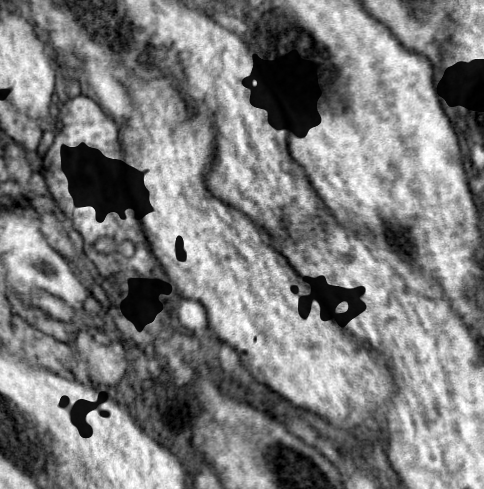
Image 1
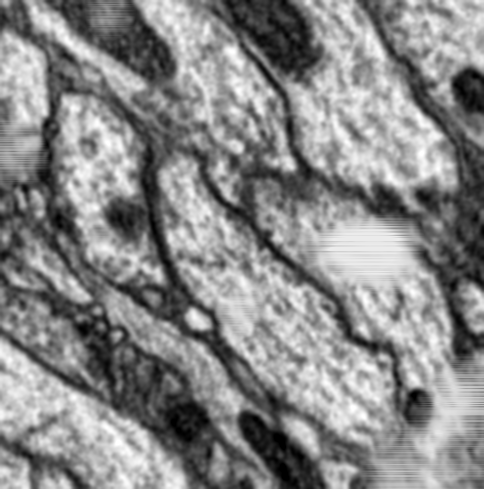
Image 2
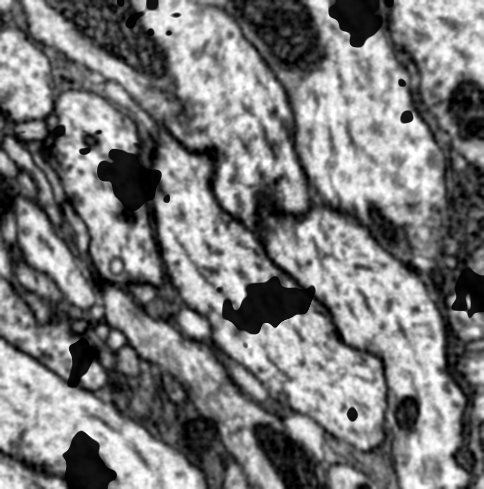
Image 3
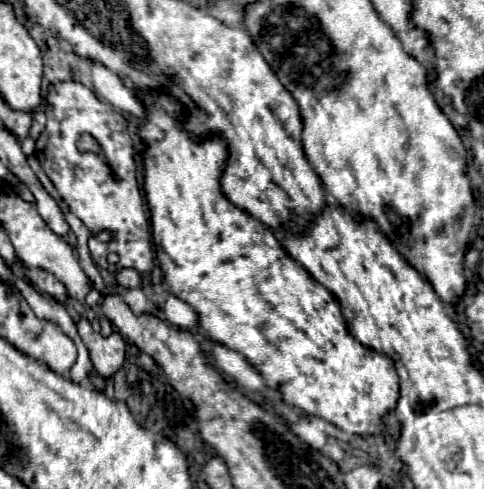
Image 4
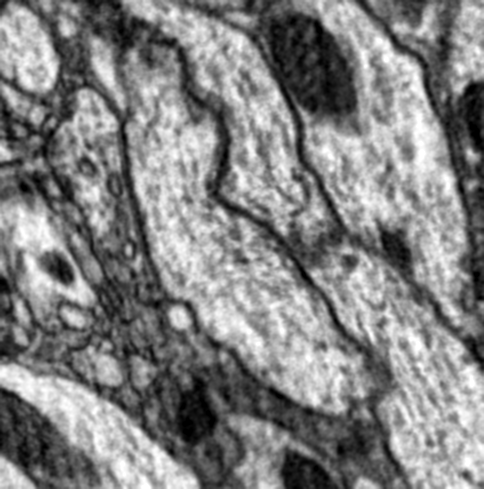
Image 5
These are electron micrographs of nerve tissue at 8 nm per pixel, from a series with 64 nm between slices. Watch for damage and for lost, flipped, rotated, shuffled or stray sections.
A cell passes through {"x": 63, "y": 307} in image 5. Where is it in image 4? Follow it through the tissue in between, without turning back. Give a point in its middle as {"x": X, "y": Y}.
{"x": 53, "y": 287}

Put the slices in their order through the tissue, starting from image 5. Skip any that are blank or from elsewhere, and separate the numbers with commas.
5, 1, 4, 3, 2

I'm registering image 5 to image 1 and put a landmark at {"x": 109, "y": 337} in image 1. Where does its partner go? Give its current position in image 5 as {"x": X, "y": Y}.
{"x": 114, "y": 343}

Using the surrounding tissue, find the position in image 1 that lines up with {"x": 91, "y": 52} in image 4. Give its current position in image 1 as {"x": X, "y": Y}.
{"x": 100, "y": 65}

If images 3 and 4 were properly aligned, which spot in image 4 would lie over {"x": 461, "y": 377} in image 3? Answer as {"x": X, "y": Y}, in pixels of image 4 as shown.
{"x": 479, "y": 372}

